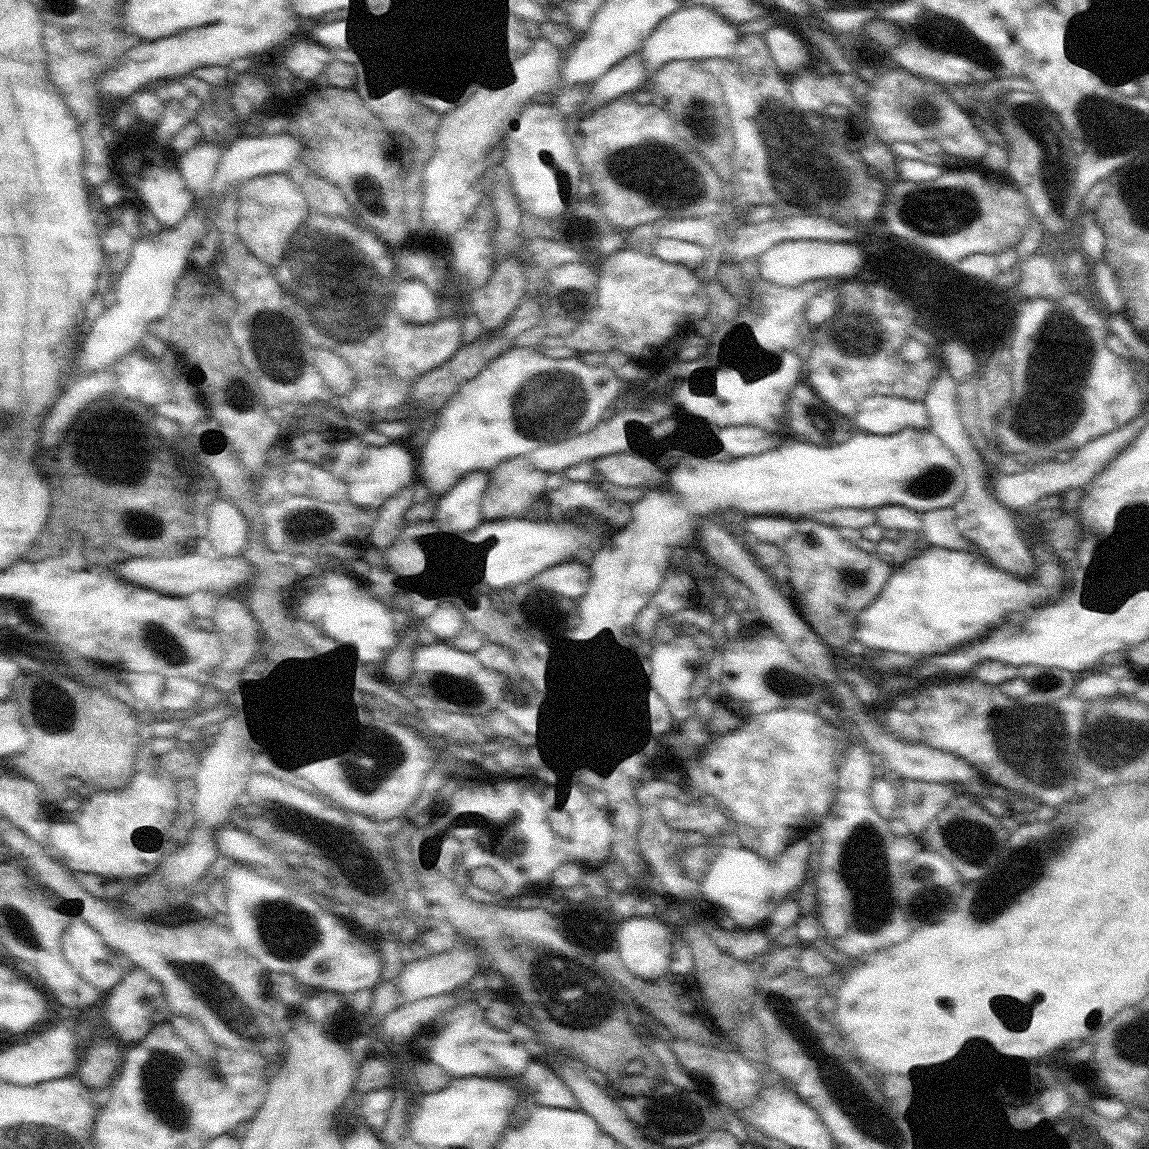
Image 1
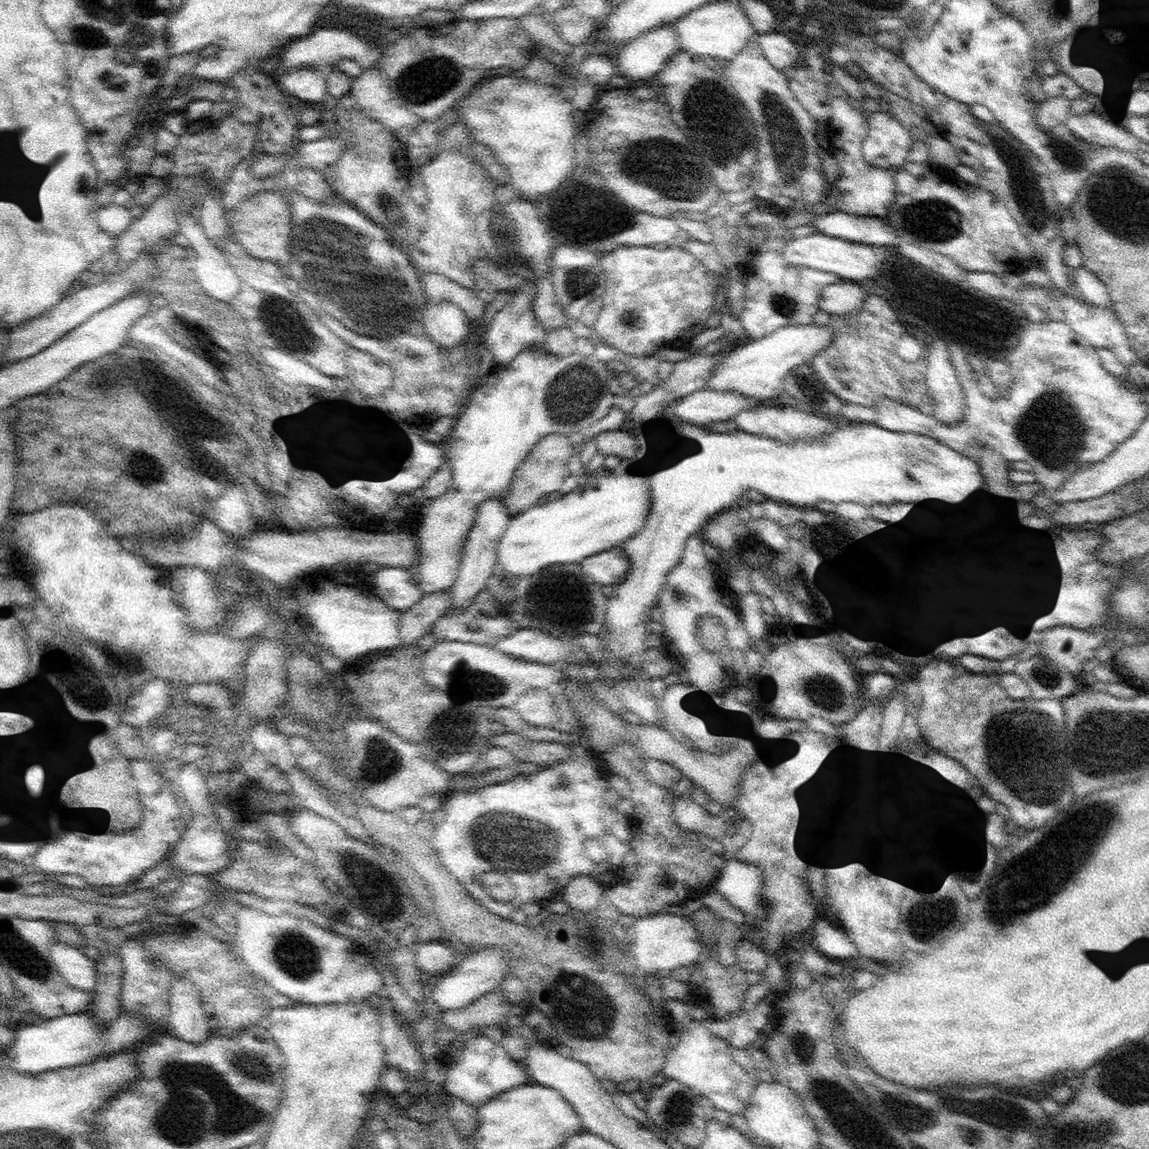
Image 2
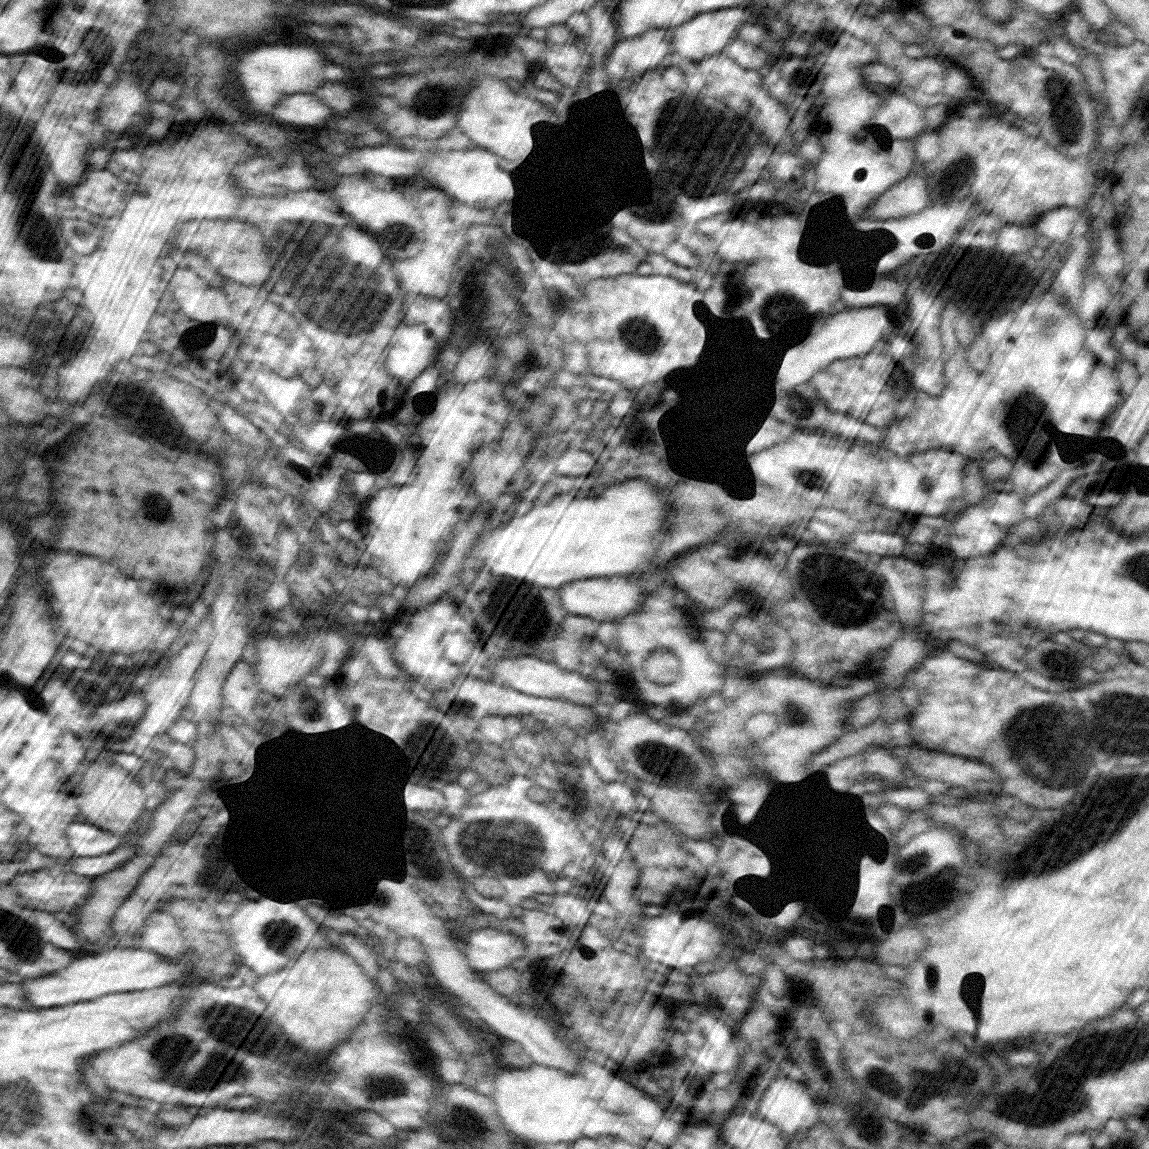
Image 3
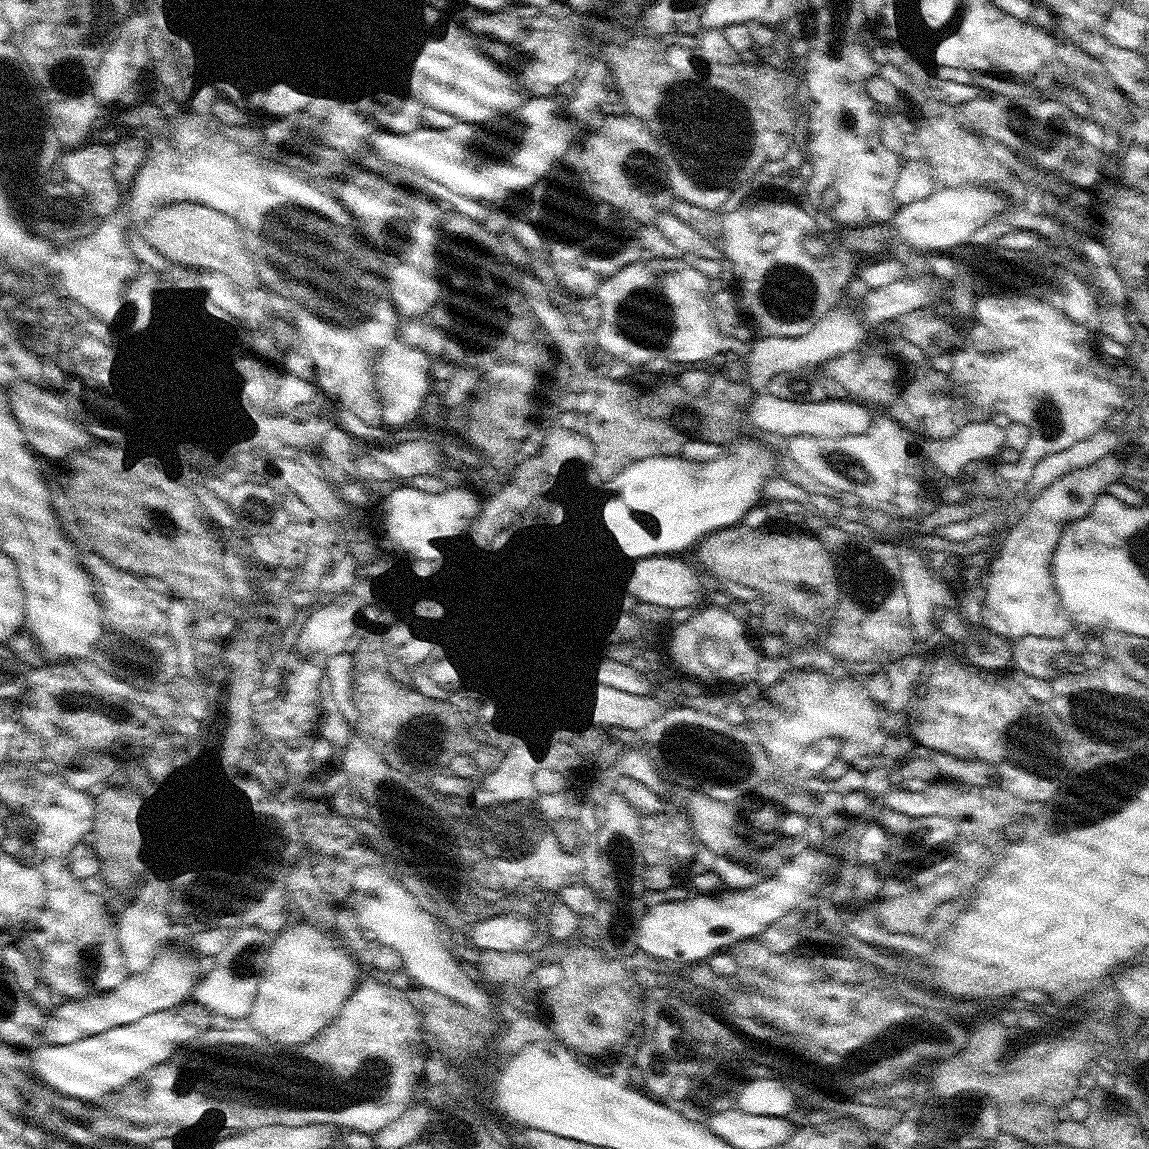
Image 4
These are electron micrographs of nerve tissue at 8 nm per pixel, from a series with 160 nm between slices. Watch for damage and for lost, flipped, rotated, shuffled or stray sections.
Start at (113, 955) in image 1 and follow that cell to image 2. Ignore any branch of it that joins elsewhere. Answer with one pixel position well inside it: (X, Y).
(81, 972)

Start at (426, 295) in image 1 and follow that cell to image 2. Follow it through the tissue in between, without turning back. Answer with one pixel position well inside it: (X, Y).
(447, 326)

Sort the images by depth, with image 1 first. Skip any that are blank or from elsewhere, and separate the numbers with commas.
1, 2, 3, 4

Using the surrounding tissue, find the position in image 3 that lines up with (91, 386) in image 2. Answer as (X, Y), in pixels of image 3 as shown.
(106, 427)

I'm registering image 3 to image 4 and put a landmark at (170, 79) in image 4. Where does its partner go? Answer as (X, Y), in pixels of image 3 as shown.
(165, 107)

